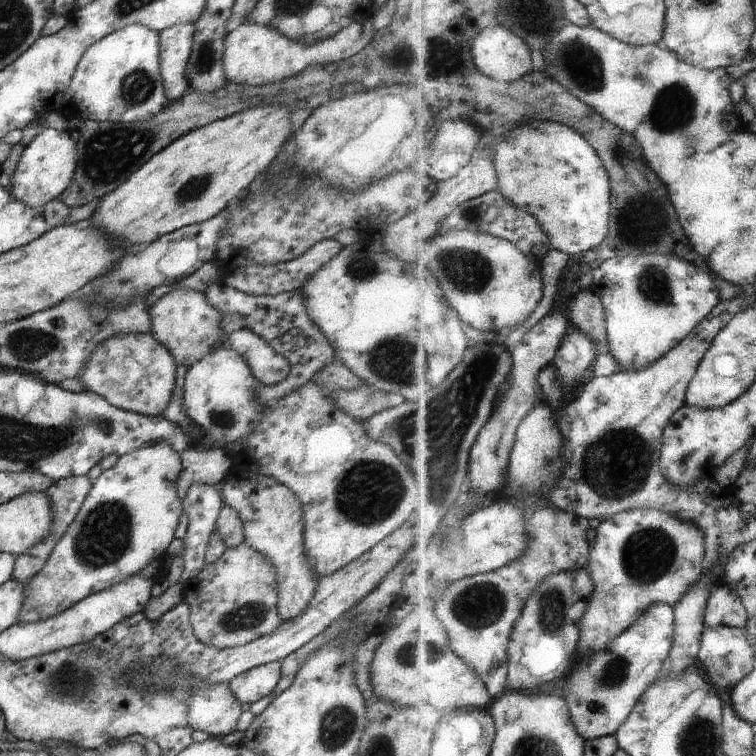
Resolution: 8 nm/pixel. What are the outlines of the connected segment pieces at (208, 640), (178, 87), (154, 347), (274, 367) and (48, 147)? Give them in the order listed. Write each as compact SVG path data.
M248 543L228 547L214 565L205 565L183 586L183 602L190 608L194 636L205 645L227 649L272 634L282 622L278 616L278 583L274 567Z
M195 23L177 24L159 33L159 69L170 101L178 100L190 90L186 69L194 33Z
M150 333L115 335L99 344L79 377L84 390L98 394L119 409L162 417L175 387L177 364L170 351Z
M234 331L228 334L226 340L230 348L245 358L258 382L275 385L288 376L290 372L288 361L252 331Z
M46 129L24 144L24 150L16 170L12 172L9 193L31 209L41 211L46 203L58 199L70 186L77 167L76 144L69 134L58 129Z

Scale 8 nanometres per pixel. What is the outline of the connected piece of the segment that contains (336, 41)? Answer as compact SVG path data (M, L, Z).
M366 20L363 24L354 21L339 30L332 38L306 45L286 38L286 35L272 27L242 22L223 38L224 74L228 82L253 87L277 83L296 76L310 65L331 65L357 55L370 44L375 32L371 20Z

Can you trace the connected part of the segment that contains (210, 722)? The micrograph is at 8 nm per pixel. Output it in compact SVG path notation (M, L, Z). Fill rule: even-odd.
M194 683L187 703L187 721L193 730L202 730L210 737L221 739L236 730L241 705L226 683L212 686Z

